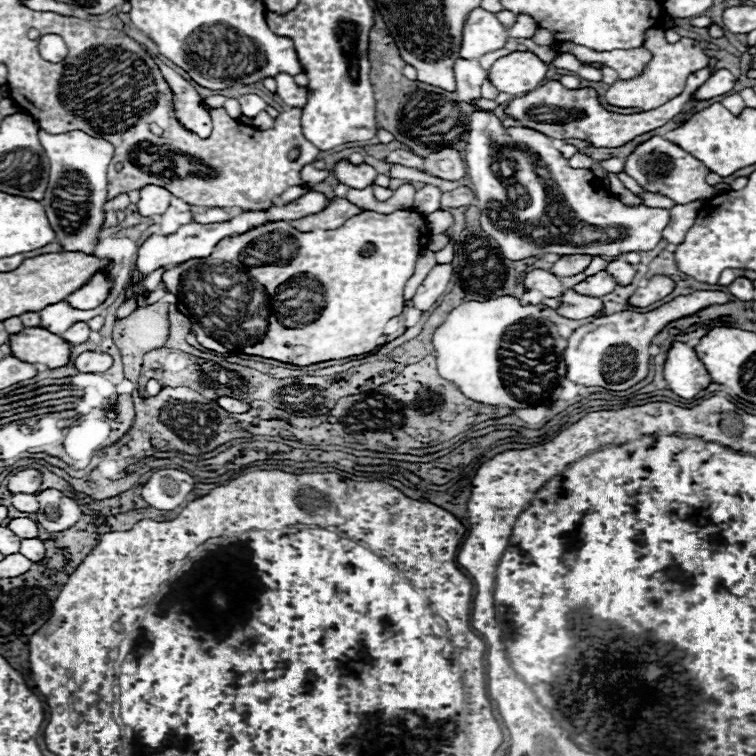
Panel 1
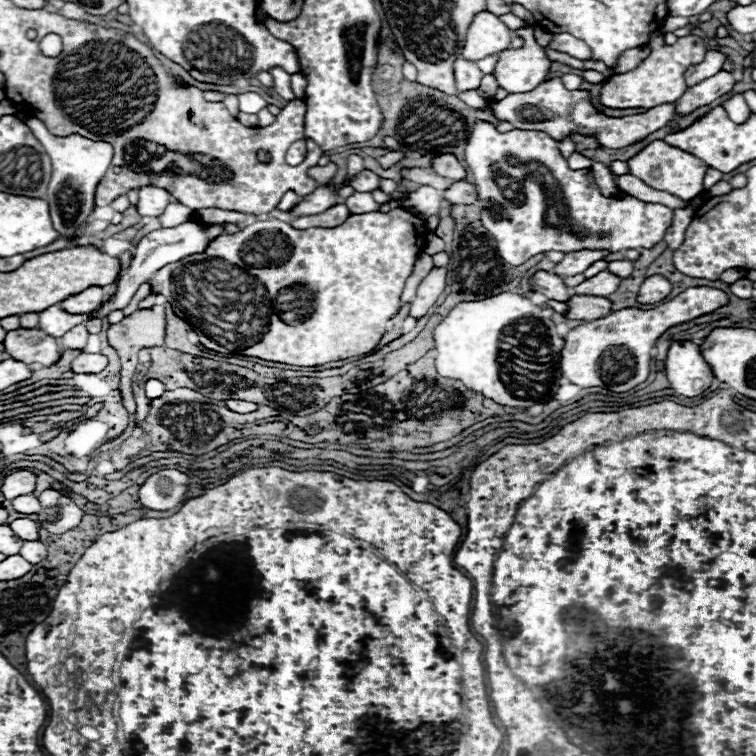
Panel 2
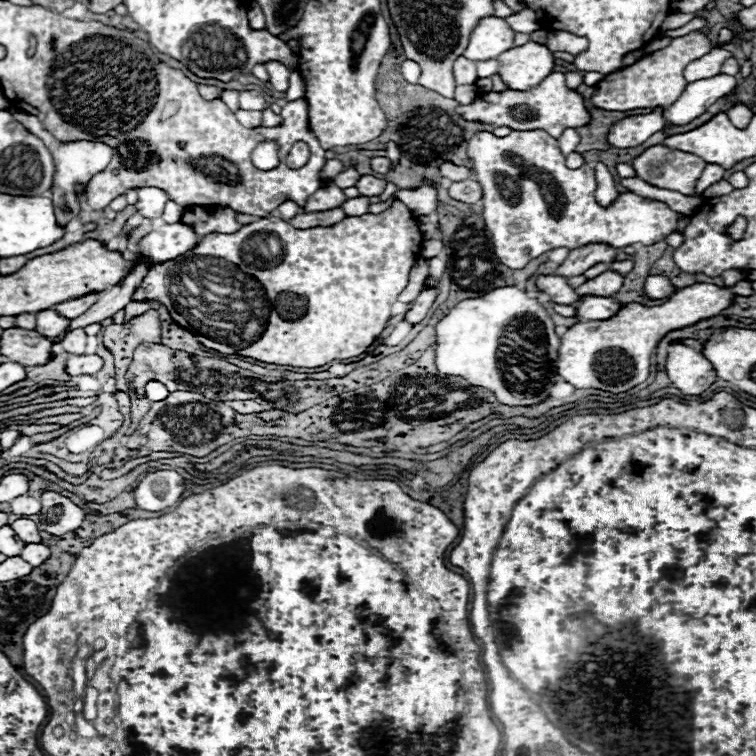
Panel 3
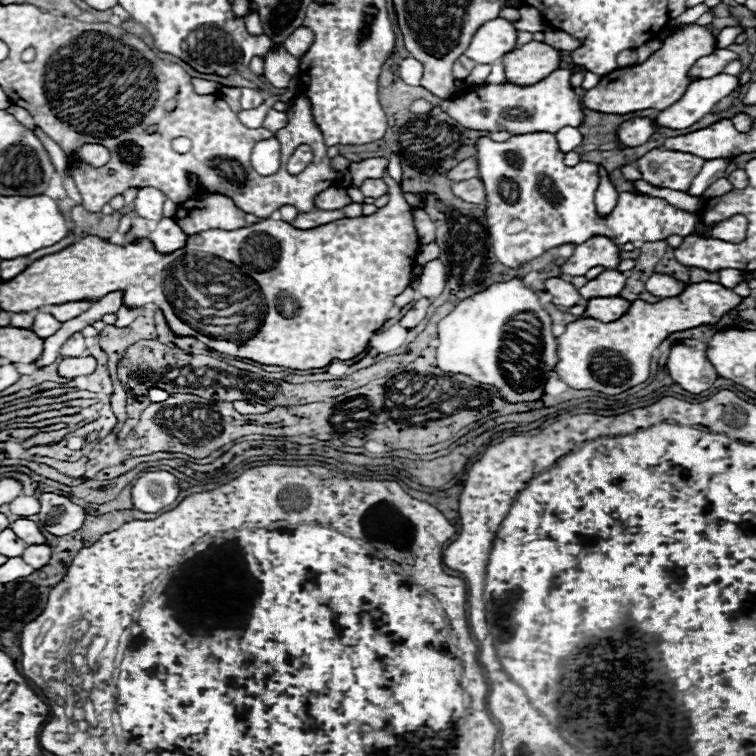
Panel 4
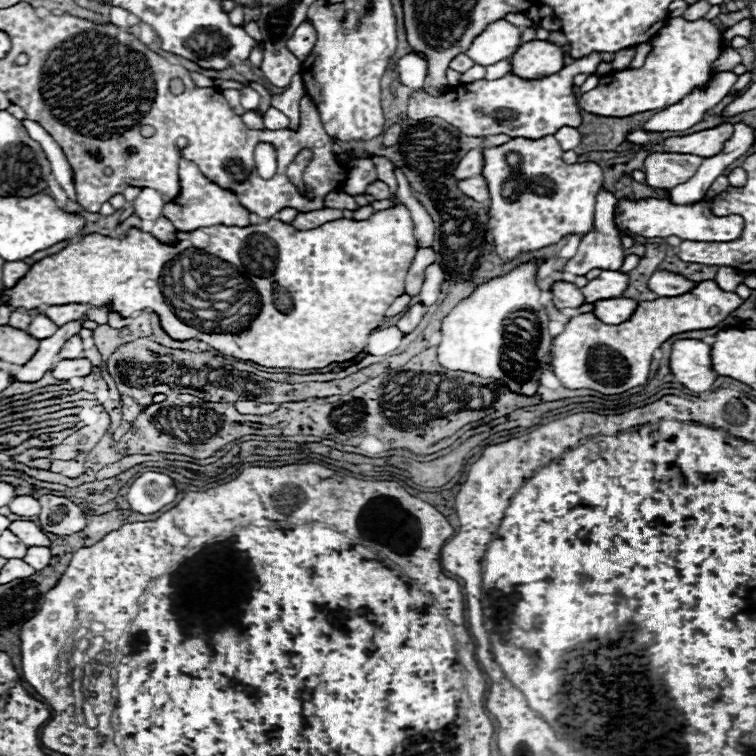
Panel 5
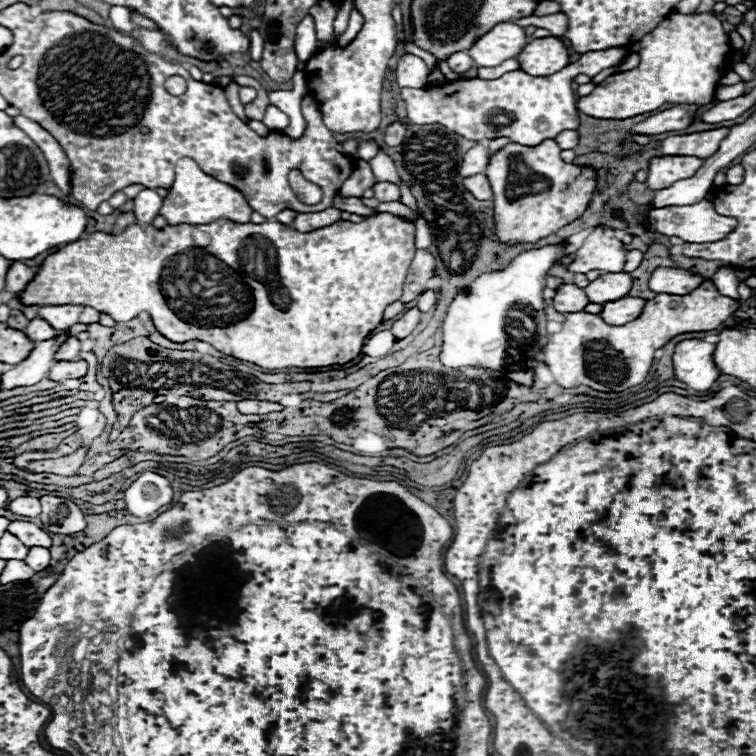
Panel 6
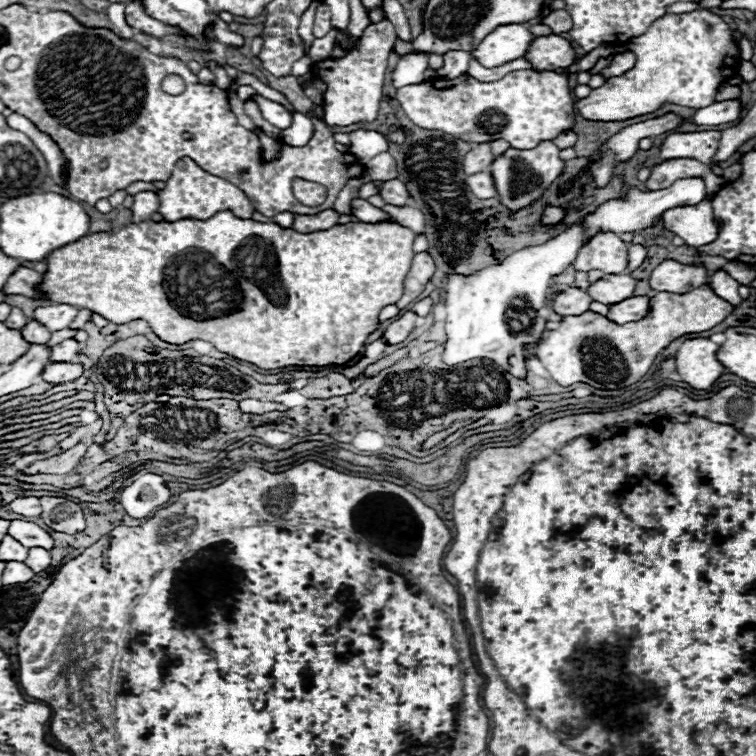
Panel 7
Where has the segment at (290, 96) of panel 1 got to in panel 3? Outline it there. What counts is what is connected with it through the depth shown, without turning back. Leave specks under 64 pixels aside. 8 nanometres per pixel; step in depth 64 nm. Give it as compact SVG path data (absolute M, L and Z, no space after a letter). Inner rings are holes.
M272 60L272 62L266 62L266 72L270 76L270 84L274 86L274 90L278 90L278 92L288 90L288 78L292 74L292 70L288 66L284 66L278 60Z

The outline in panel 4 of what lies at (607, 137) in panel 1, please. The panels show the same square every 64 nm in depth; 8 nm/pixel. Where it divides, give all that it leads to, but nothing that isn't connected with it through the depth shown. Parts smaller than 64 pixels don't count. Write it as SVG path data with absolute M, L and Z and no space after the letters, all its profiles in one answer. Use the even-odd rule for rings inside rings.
M716 48L716 54L712 56L704 56L704 60L696 62L696 68L692 68L692 76L696 78L710 78L710 76L716 76L720 74L728 62L732 60L738 60L738 54L728 50L728 48ZM583 66L556 70L552 76L532 84L532 86L516 86L512 82L504 84L476 84L470 86L464 96L456 94L450 100L442 100L440 108L456 120L460 126L468 130L484 130L484 132L500 132L506 130L514 134L530 134L530 132L550 132L556 134L564 126L578 128L584 120L580 96L574 94L570 86L570 76L575 72L585 72ZM634 118L634 120L628 120L628 124L622 124L620 126L620 144L624 146L640 146L644 142L650 140L650 136L654 134L654 124L650 118Z

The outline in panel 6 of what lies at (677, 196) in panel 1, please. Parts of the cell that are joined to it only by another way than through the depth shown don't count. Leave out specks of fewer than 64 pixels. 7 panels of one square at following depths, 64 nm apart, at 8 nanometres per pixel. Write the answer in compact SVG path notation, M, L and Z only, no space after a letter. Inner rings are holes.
M662 156L652 158L648 168L646 186L652 190L662 190L672 186L676 180L694 176L702 166L700 158L694 156Z

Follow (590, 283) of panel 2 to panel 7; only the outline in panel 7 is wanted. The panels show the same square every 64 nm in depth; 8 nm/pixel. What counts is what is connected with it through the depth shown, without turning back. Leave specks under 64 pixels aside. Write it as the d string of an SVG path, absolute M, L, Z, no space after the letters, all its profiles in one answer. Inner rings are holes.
M606 274L598 282L588 286L588 294L592 300L602 304L618 304L626 298L634 296L634 278L630 274Z

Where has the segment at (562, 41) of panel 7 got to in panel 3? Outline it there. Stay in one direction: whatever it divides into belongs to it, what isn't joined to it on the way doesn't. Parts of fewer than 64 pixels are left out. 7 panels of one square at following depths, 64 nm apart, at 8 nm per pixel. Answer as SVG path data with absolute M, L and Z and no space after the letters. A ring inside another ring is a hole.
M530 40L524 46L516 46L500 54L498 72L506 88L528 90L540 84L554 70L554 57L574 63L573 55L566 52L552 52L544 44Z

